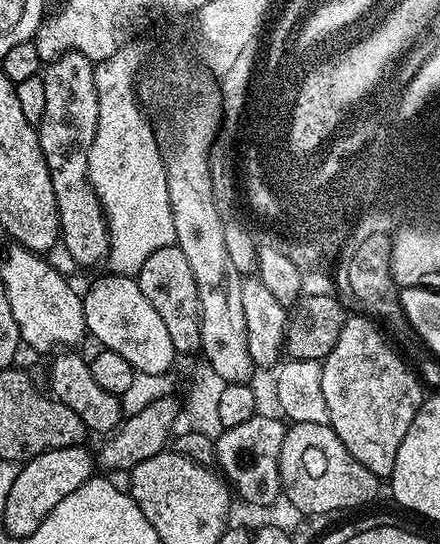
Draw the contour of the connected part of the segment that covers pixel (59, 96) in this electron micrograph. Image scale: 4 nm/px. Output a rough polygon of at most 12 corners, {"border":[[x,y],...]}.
{"border":[[62,53],[42,76],[38,132],[60,241],[77,266],[108,256],[88,182],[94,63]]}

